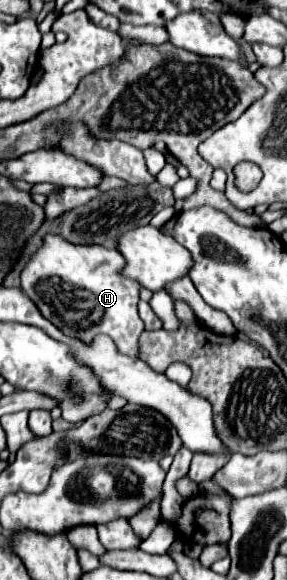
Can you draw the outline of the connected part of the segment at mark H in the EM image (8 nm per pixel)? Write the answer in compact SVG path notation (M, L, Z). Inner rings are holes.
M46 233L42 247L30 257L20 273L22 291L36 303L40 313L70 337L90 341L104 333L112 337L120 353L138 357L138 337L144 323L138 317L140 283L120 275L124 257L102 245L74 245L62 235Z

